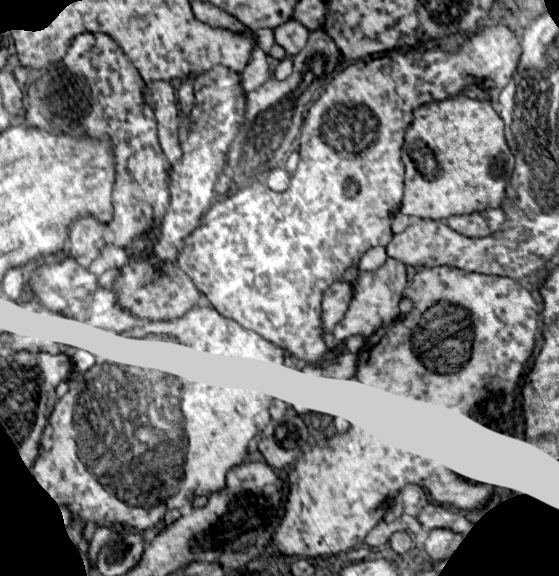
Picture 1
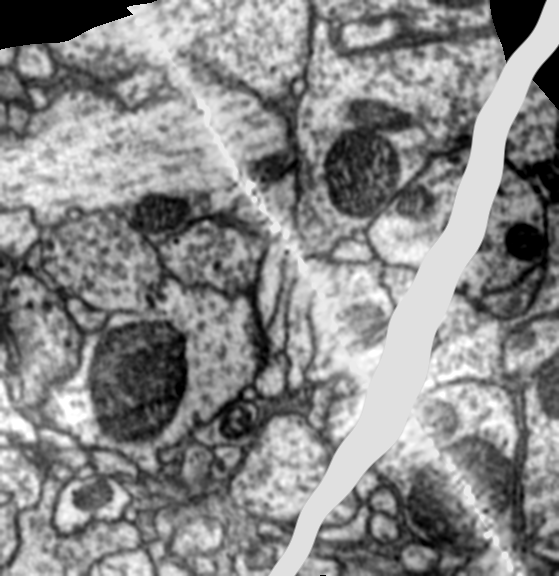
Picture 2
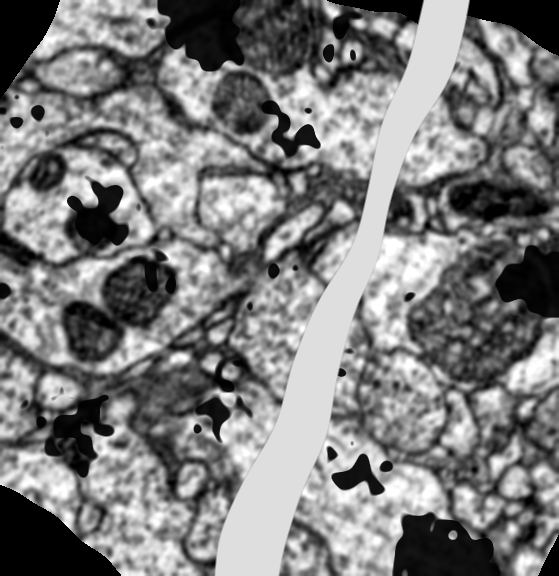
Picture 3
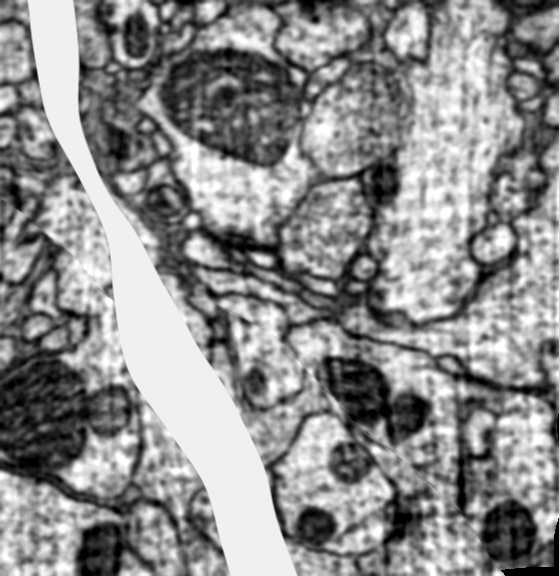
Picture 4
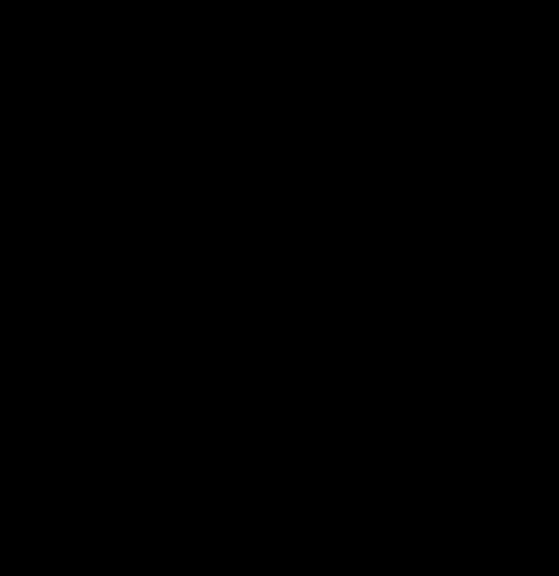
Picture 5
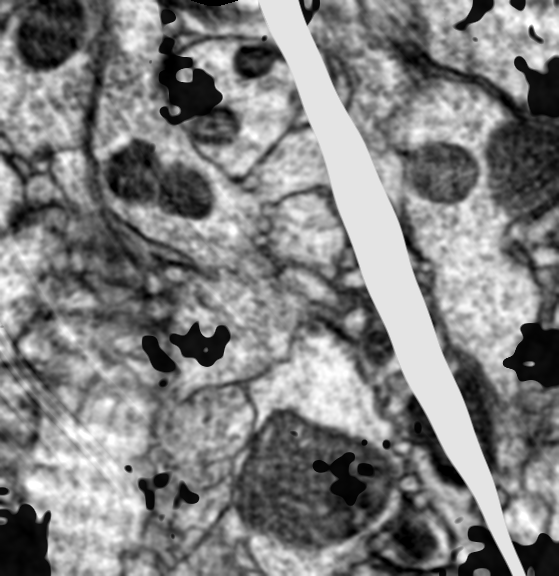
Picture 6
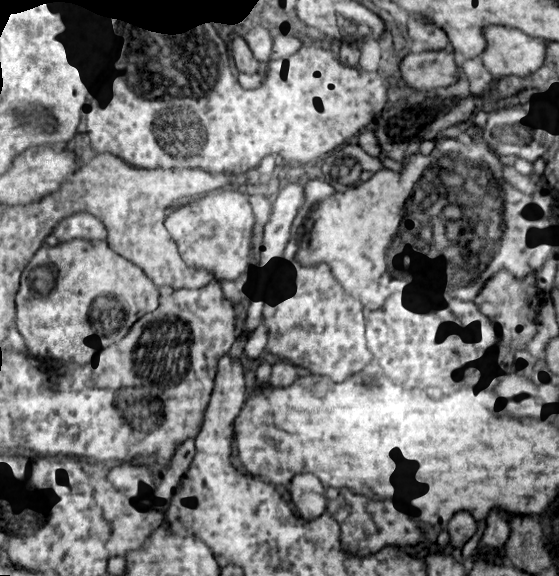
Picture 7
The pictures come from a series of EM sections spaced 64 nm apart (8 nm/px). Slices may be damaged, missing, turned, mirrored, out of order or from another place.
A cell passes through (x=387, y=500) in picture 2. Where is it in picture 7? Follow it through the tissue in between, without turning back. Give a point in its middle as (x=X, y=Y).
(x=245, y=60)

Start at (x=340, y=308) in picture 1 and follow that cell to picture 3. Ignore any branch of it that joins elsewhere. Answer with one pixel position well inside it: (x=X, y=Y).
(x=290, y=233)

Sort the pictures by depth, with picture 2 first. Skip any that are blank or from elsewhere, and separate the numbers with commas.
2, 4, 7, 3, 6, 1

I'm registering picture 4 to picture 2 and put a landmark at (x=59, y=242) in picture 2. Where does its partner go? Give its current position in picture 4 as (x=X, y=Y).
(x=388, y=85)

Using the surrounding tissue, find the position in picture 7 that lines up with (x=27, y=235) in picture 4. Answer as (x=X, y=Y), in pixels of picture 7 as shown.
(x=346, y=24)

